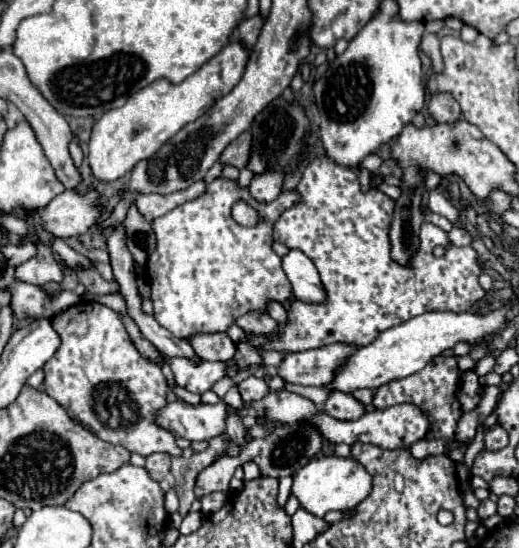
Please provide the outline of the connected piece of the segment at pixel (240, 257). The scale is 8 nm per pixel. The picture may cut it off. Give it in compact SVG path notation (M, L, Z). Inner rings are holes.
M216 178L212 184L206 184L206 192L190 200L166 216L160 216L152 222L156 232L156 250L152 252L152 264L148 258L148 278L152 288L152 304L154 304L154 318L160 326L170 330L176 338L190 338L198 332L226 332L234 320L250 310L264 310L268 300L286 302L292 298L292 286L282 270L280 256L272 250L272 226L280 218L280 214L298 202L296 192L282 192L274 202L260 204L256 202L248 188L238 188L232 180ZM236 202L246 202L252 206L260 220L252 228L244 228L232 218L232 206Z

